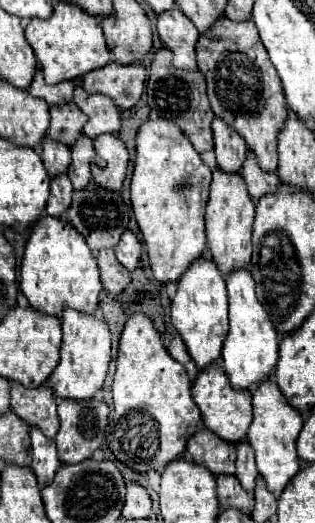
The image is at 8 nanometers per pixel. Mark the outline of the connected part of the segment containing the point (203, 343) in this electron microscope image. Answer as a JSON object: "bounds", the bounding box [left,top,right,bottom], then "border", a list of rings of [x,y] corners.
{"bounds":[170,256,228,370],"border":[[[208,256],[196,258],[188,266],[188,270],[180,276],[176,284],[176,296],[170,302],[170,316],[174,328],[180,332],[198,370],[220,358],[222,342],[228,332],[228,300],[226,300],[224,274],[220,274],[212,258]]]}

